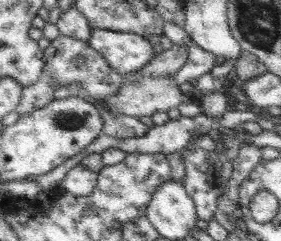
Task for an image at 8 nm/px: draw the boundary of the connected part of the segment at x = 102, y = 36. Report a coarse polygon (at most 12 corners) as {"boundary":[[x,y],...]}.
{"boundary":[[94,29],[89,43],[124,76],[158,56],[148,37]]}

